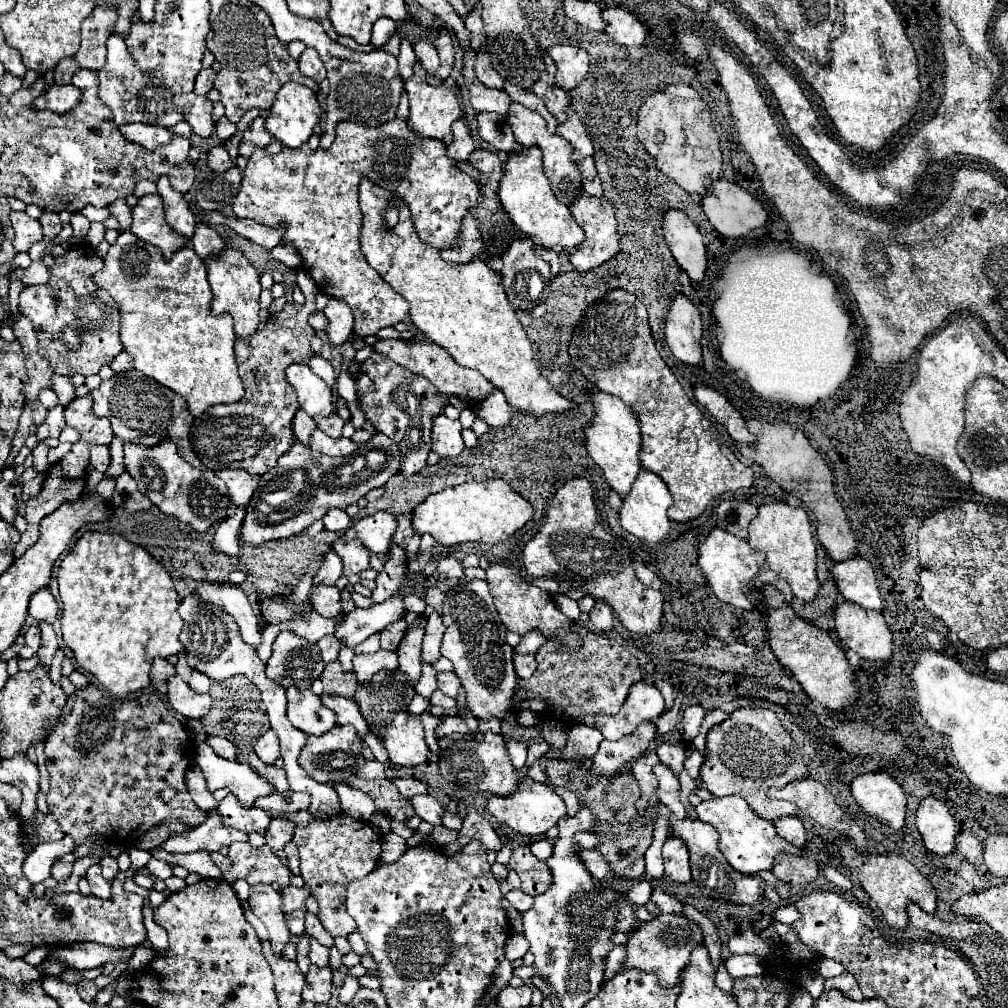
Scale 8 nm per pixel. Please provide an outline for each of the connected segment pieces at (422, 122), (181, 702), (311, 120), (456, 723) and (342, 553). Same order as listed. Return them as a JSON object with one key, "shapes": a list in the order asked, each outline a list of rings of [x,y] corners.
{"shapes":[[[[419,61],[413,65],[413,71],[415,71],[415,75],[405,81],[405,91],[407,91],[407,97],[409,97],[409,105],[411,105],[411,115],[409,115],[409,121],[407,121],[409,127],[419,137],[439,139],[443,143],[451,143],[451,123],[461,119],[459,97],[445,85],[443,87],[431,87],[425,81],[425,69]]],[[[179,675],[167,679],[169,703],[185,719],[201,719],[211,707],[211,697],[207,693],[195,693]]],[[[287,83],[279,89],[275,105],[265,117],[265,129],[285,147],[303,145],[321,119],[321,107],[311,89],[299,83]]],[[[455,715],[455,717],[447,717],[443,719],[443,723],[437,727],[437,737],[443,737],[443,735],[451,735],[451,733],[471,733],[471,729],[465,725],[465,721]]],[[[341,537],[333,541],[335,553],[343,559],[343,575],[357,575],[365,569],[369,569],[369,551],[365,547],[359,547],[359,543],[347,543]]]]}

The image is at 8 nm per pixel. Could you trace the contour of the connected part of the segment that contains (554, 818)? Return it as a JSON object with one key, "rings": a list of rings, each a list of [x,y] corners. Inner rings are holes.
{"rings":[[[527,775],[519,779],[519,785],[517,785],[515,793],[511,793],[507,797],[499,797],[499,795],[489,797],[487,809],[493,817],[503,821],[505,825],[509,825],[513,831],[517,831],[521,835],[543,835],[553,825],[557,825],[557,821],[565,815],[565,803],[555,793],[555,789],[549,783],[533,781]]]}

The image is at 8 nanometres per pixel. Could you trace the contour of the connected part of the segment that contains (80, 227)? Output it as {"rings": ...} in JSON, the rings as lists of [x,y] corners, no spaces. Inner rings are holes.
{"rings":[[[73,213],[71,227],[73,227],[75,237],[85,237],[87,231],[89,231],[89,219],[85,215],[81,215],[81,213]]]}

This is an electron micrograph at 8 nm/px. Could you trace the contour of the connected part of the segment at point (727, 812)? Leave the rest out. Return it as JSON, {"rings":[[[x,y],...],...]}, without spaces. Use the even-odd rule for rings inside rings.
{"rings":[[[739,795],[715,797],[715,799],[709,799],[709,801],[701,801],[695,807],[695,811],[697,811],[701,821],[711,823],[717,829],[717,833],[719,833],[719,851],[723,853],[727,863],[735,871],[741,871],[745,875],[755,875],[759,871],[773,869],[775,857],[783,851],[789,853],[789,855],[799,855],[801,853],[799,847],[787,843],[785,839],[779,839],[779,835],[775,833],[773,823],[765,821],[757,813],[753,813],[751,807]]]}

